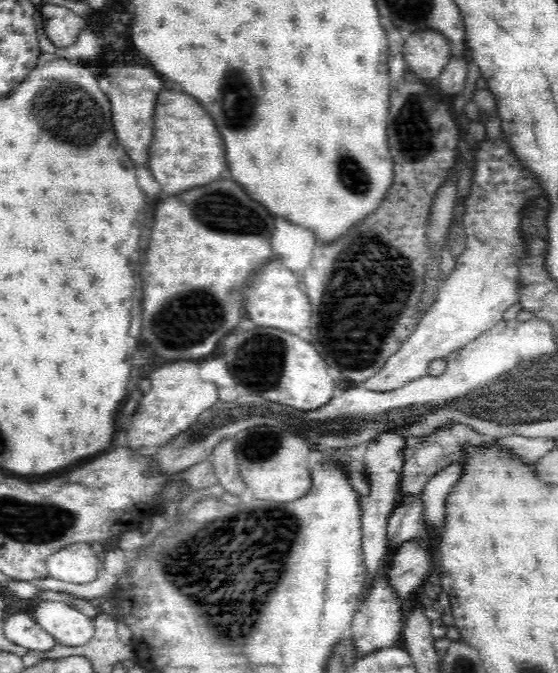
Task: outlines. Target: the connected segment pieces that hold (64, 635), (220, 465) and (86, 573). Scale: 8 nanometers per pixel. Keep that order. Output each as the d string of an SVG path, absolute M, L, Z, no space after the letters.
M41 601L32 616L46 632L64 646L82 646L95 633L94 621L75 607L59 601Z
M235 438L222 439L210 454L218 484L227 492L240 496L247 486L241 478L235 453Z
M75 542L54 551L47 555L44 564L47 576L74 584L90 582L100 573L98 557L85 542Z

